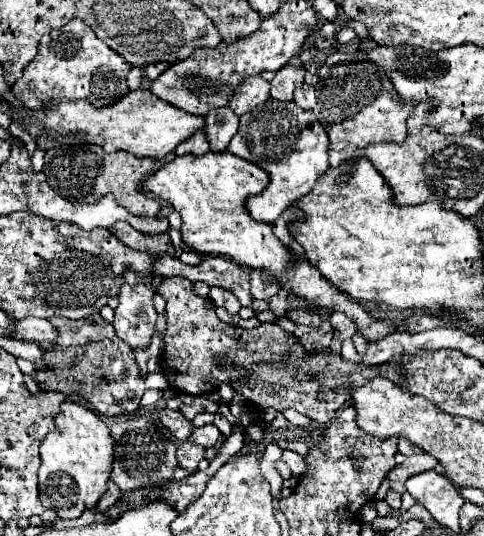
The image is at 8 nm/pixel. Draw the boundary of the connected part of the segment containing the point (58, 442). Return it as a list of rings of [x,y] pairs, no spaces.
[[[63,402],[59,416],[55,416],[55,426],[59,430],[49,432],[41,442],[41,468],[39,468],[39,494],[41,504],[45,508],[53,508],[59,518],[79,518],[83,510],[93,508],[101,494],[107,490],[107,480],[111,474],[113,460],[113,440],[109,436],[109,428],[105,422],[91,410],[79,402]]]

